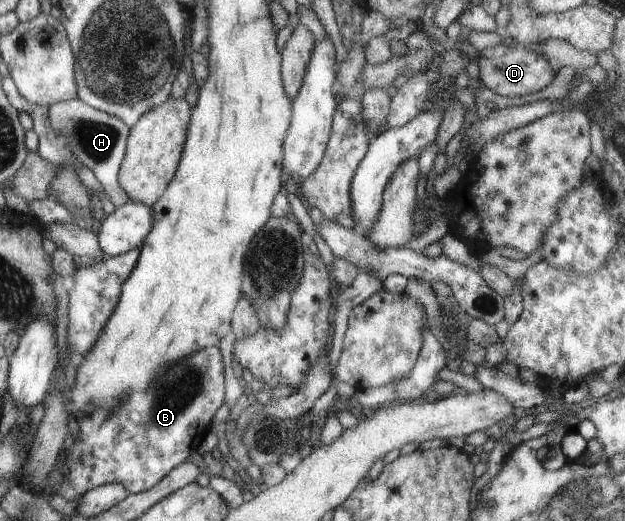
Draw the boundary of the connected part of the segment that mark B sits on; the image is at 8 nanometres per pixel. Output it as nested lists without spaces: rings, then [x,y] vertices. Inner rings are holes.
[[[211,346],[198,349],[196,353],[170,363],[164,373],[158,373],[156,379],[148,383],[144,391],[130,393],[120,405],[112,409],[104,409],[102,405],[98,405],[92,411],[82,411],[82,415],[75,419],[79,430],[77,438],[66,451],[66,457],[63,456],[57,465],[63,481],[47,488],[45,495],[74,501],[80,499],[84,493],[108,483],[120,483],[128,494],[150,489],[199,447],[203,437],[210,431],[212,417],[223,403],[224,385],[220,351]]]

